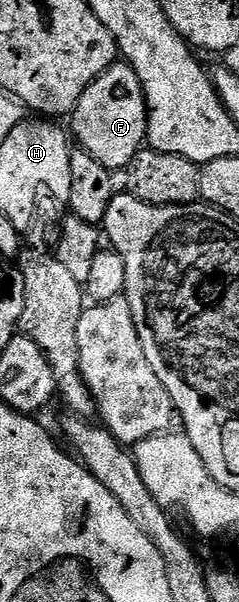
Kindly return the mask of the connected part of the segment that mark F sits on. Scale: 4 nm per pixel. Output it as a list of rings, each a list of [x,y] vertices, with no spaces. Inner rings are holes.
[[[115,63],[99,80],[91,83],[91,87],[87,87],[71,114],[71,120],[71,133],[76,144],[81,144],[78,146],[100,165],[110,171],[132,166],[146,144],[149,131],[149,108],[145,105],[145,92],[139,75],[135,75],[128,63]]]

